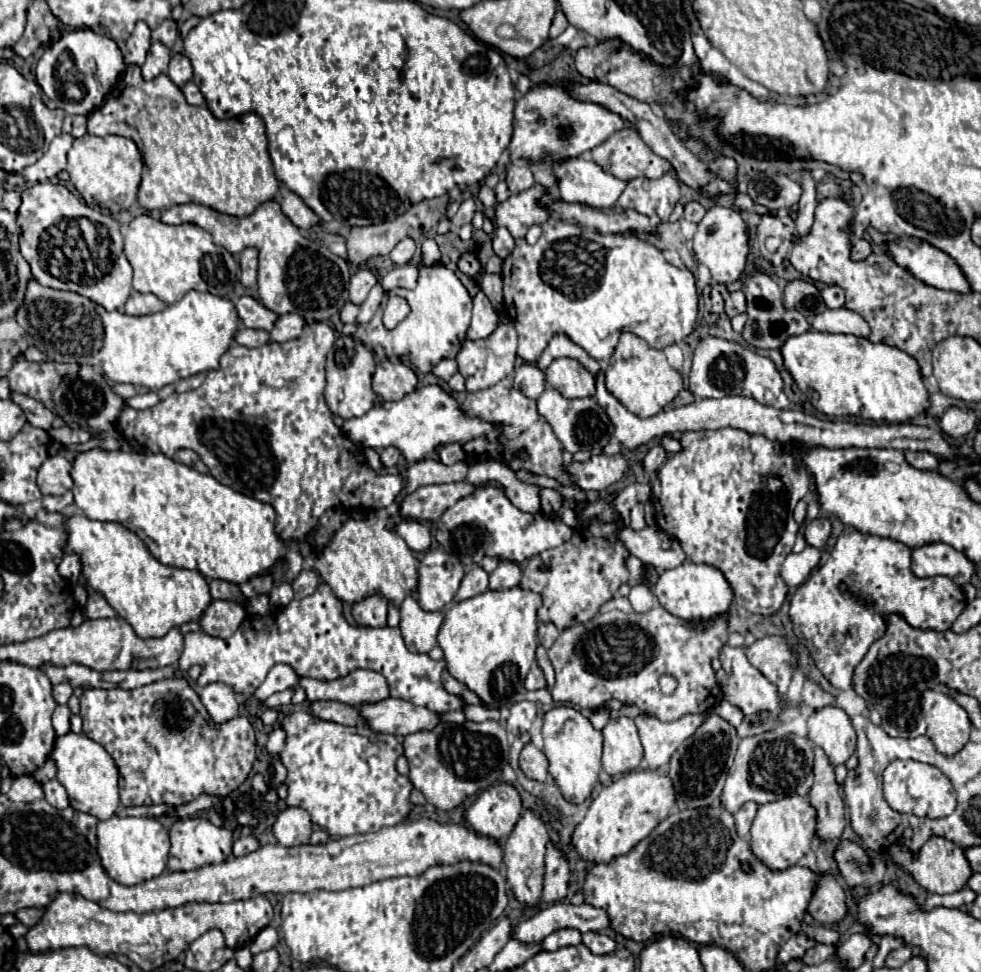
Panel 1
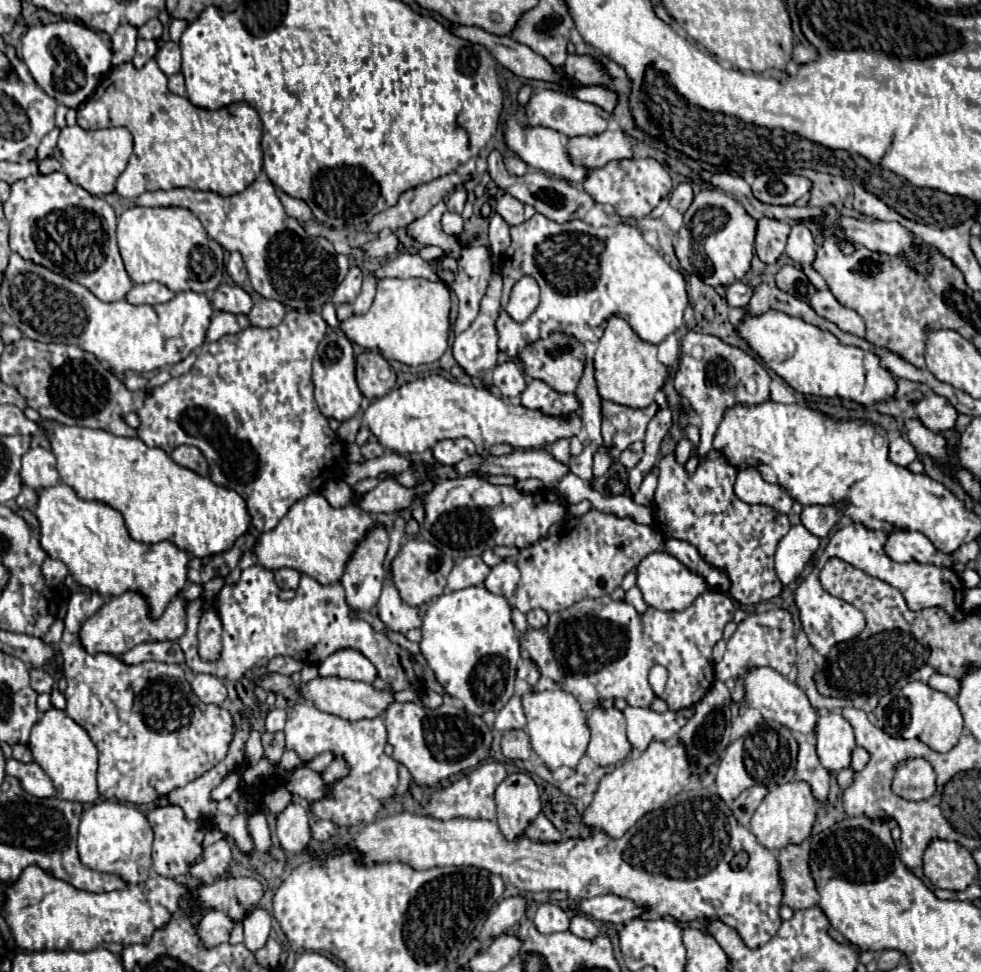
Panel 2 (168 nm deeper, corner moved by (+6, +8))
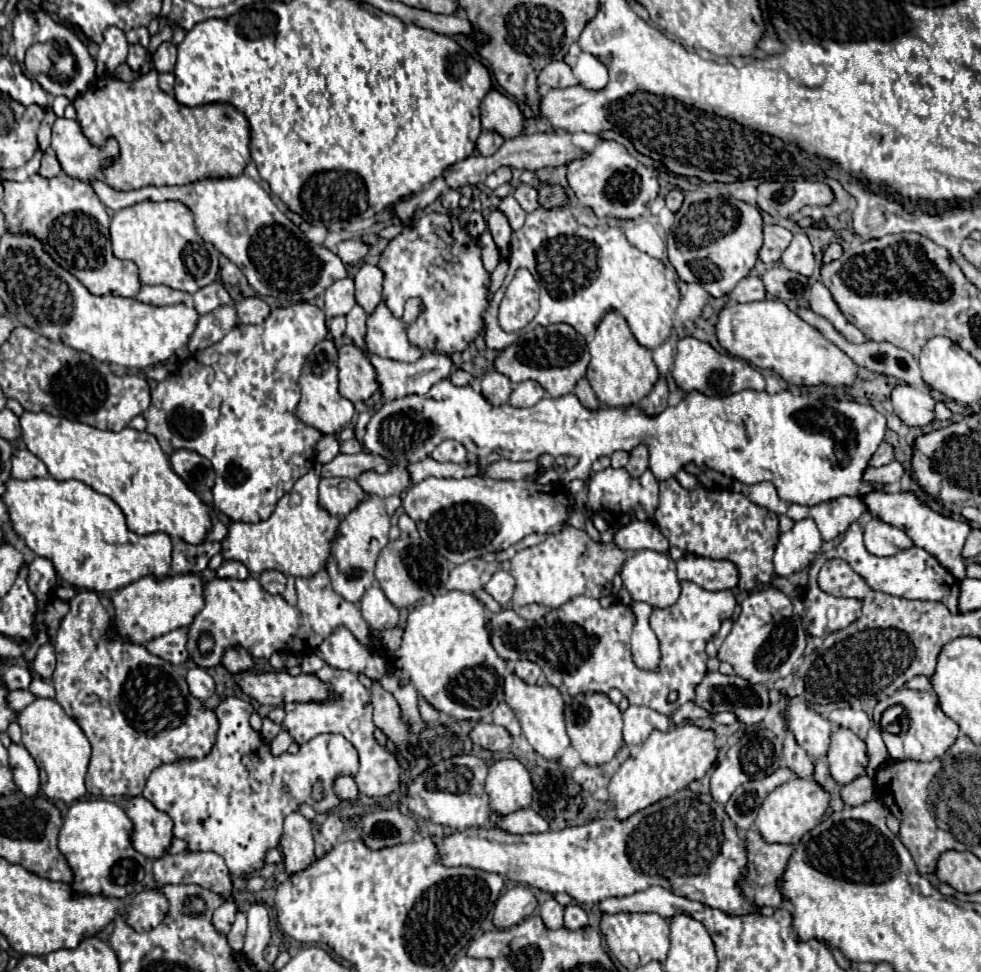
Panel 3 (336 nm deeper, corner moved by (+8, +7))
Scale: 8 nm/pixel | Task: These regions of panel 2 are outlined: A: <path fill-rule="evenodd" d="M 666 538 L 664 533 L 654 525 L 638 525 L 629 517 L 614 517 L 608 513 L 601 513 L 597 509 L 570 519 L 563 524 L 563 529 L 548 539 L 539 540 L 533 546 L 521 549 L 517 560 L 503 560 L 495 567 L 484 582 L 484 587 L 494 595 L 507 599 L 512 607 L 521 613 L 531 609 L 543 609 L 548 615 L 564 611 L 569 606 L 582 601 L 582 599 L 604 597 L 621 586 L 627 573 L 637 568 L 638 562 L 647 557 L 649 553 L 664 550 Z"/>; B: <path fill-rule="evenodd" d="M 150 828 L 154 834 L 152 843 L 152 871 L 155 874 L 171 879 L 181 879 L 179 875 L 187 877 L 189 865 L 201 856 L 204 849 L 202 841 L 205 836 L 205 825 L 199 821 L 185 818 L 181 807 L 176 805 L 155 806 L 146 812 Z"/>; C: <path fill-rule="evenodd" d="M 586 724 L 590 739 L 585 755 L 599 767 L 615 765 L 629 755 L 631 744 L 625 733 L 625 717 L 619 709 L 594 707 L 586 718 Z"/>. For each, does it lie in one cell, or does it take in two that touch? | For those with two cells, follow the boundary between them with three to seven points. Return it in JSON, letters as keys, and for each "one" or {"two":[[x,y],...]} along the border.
{"A":{"two":[[515,561],[519,571],[519,580],[509,601]]},"B":"one","C":"one"}

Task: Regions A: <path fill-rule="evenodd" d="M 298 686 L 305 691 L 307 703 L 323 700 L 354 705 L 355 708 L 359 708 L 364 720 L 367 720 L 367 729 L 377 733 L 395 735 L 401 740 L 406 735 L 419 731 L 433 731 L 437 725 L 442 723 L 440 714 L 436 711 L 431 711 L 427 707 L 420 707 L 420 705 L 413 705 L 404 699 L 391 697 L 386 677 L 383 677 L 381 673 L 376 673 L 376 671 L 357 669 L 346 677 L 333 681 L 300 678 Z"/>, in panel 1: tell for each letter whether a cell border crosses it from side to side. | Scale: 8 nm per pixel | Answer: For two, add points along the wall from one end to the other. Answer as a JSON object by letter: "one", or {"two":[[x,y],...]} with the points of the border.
{"A":{"two":[[389,695],[383,700],[363,704],[359,708]]}}

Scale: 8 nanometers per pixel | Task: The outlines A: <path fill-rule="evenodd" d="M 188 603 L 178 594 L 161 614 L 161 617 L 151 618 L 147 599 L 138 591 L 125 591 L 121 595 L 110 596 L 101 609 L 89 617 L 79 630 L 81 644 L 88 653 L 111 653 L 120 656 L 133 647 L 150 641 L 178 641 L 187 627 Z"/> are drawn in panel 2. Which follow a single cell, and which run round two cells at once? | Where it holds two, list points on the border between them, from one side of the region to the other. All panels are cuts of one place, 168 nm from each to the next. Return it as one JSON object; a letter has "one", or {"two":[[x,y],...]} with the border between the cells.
{"A":"one"}

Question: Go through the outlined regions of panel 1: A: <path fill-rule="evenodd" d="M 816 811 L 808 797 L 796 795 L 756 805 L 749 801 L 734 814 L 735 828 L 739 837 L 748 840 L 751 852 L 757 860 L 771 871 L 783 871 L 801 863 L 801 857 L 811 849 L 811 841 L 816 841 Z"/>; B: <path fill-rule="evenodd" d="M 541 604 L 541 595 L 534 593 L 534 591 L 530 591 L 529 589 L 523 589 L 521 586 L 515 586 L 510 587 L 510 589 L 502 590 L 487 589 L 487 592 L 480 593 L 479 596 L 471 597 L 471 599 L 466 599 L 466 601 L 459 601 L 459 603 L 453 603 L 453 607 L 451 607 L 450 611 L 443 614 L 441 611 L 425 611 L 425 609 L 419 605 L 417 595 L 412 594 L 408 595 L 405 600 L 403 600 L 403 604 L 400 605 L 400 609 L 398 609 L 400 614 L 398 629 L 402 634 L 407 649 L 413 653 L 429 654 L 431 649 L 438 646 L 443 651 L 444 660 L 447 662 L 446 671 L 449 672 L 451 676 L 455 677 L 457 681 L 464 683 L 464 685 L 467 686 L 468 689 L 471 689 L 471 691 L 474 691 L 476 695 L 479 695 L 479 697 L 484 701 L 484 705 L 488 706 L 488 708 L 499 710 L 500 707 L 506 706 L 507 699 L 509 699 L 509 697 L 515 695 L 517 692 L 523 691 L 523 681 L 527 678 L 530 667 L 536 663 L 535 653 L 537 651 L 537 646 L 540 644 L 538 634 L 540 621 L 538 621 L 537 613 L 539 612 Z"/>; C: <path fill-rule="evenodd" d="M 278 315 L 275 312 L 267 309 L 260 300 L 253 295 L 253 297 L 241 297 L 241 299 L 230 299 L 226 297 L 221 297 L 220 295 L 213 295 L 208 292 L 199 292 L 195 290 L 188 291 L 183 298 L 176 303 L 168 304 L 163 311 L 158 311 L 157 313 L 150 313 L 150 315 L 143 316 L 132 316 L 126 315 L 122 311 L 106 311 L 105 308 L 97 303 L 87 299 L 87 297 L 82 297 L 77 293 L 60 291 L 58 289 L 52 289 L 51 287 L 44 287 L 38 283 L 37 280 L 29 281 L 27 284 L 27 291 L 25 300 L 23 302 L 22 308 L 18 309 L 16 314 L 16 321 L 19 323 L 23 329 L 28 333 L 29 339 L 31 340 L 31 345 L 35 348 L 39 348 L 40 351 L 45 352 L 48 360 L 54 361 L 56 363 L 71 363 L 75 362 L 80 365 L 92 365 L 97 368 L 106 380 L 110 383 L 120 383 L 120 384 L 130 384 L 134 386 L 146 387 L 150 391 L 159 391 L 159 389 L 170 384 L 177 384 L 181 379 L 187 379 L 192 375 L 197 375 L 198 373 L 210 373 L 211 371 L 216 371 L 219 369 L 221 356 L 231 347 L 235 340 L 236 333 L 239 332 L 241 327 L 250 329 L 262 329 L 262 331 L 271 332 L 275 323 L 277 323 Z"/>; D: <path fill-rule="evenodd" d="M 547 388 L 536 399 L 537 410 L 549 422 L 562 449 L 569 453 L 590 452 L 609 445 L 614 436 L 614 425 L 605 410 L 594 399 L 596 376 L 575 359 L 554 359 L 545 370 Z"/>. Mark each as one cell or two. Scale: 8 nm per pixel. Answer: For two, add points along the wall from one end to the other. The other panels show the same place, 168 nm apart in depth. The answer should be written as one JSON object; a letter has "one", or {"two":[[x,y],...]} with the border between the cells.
{"A":{"two":[[758,806],[749,828],[749,840]]},"B":{"two":[[444,614],[442,625],[436,637],[438,645]]},"C":{"two":[[235,299],[233,302],[234,307],[242,326]]},"D":{"two":[[547,386],[553,386],[568,398],[593,397]]}}

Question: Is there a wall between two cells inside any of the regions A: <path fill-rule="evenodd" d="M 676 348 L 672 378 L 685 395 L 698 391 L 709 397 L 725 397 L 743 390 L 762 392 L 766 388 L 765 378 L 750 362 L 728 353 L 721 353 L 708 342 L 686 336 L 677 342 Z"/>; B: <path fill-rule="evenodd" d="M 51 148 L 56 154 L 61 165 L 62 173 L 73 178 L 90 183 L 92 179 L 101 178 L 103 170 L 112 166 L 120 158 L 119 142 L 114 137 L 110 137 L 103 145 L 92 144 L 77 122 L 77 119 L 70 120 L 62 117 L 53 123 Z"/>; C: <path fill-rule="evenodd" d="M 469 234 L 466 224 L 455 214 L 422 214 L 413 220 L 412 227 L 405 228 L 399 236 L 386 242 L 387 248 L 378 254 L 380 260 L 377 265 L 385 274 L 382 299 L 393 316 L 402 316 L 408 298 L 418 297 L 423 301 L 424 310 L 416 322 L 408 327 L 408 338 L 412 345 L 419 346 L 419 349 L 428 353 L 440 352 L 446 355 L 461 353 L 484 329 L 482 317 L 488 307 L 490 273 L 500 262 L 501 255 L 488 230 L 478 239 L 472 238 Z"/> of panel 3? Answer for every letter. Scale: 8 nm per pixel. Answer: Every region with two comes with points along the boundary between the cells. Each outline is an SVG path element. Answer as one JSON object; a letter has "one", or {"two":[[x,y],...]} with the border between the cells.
{"A":"one","B":"one","C":{"two":[[477,239],[476,242],[482,266],[489,273]]}}

